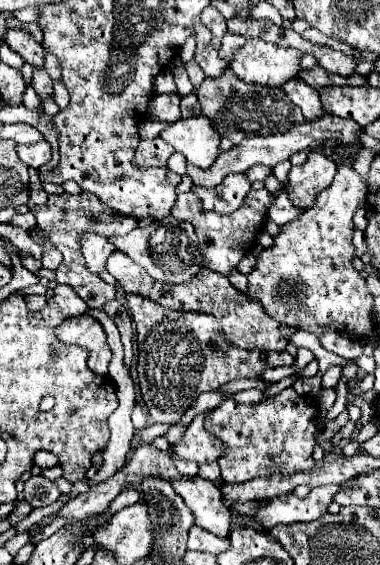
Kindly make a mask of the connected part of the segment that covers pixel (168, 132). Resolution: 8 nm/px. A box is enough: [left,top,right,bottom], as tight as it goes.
[160,116,220,168]

